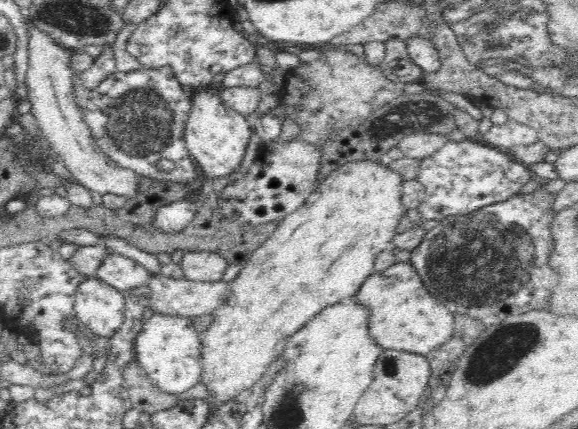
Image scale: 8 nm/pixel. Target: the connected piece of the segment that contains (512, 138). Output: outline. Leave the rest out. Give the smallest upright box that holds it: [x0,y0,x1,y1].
[480,120,539,151]

